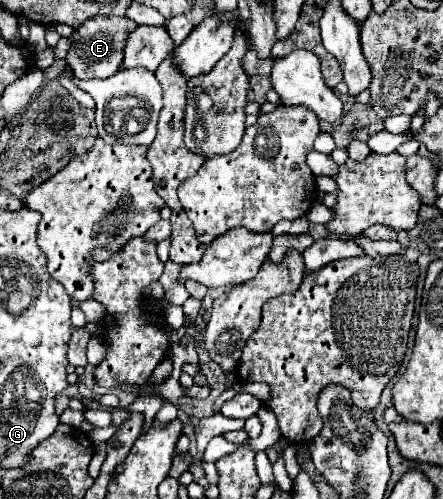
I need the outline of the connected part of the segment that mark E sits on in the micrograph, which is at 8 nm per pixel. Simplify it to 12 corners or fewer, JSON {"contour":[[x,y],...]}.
{"contour":[[95,16],[73,32],[79,80],[109,78],[123,60],[127,16]]}

